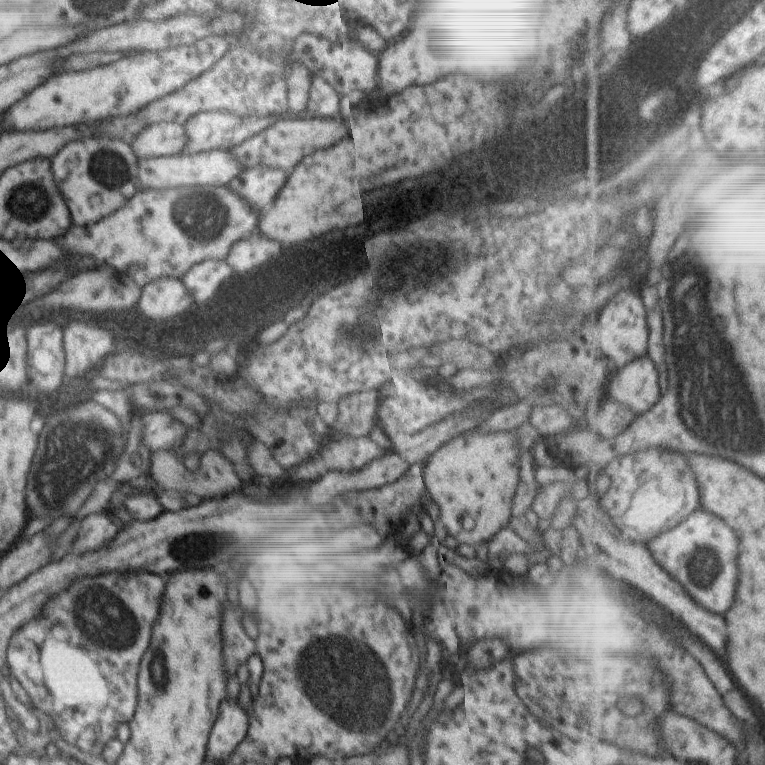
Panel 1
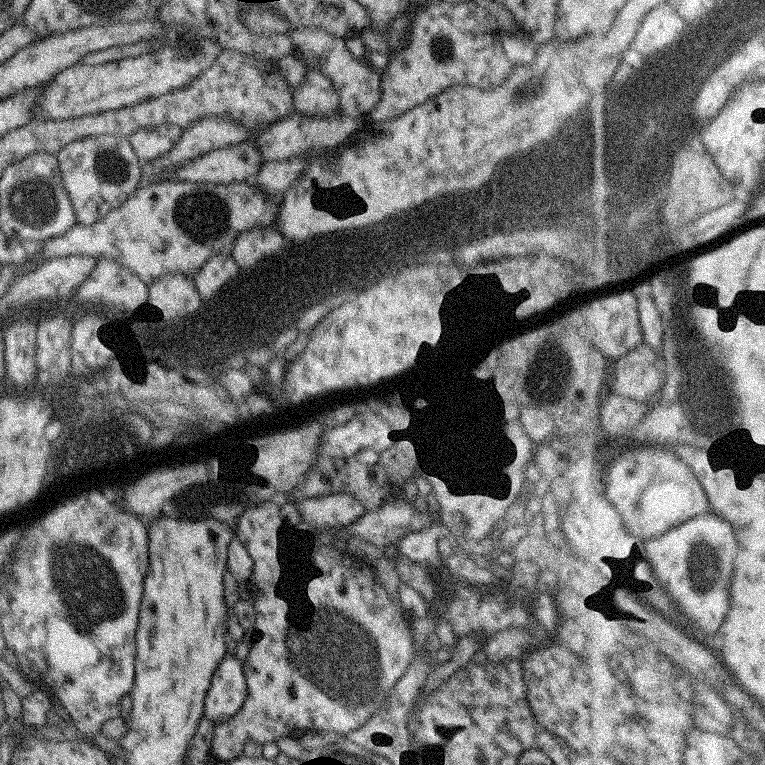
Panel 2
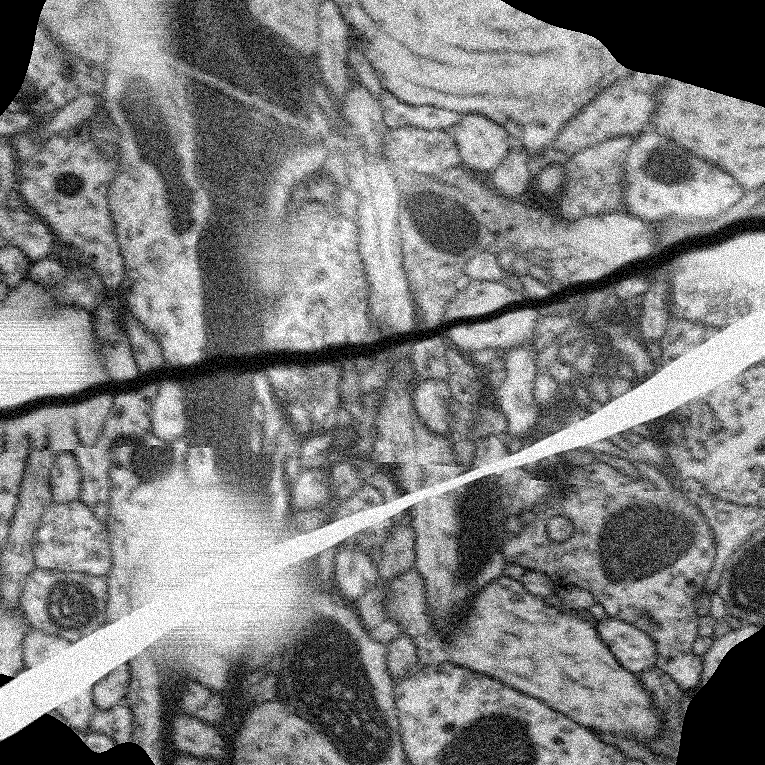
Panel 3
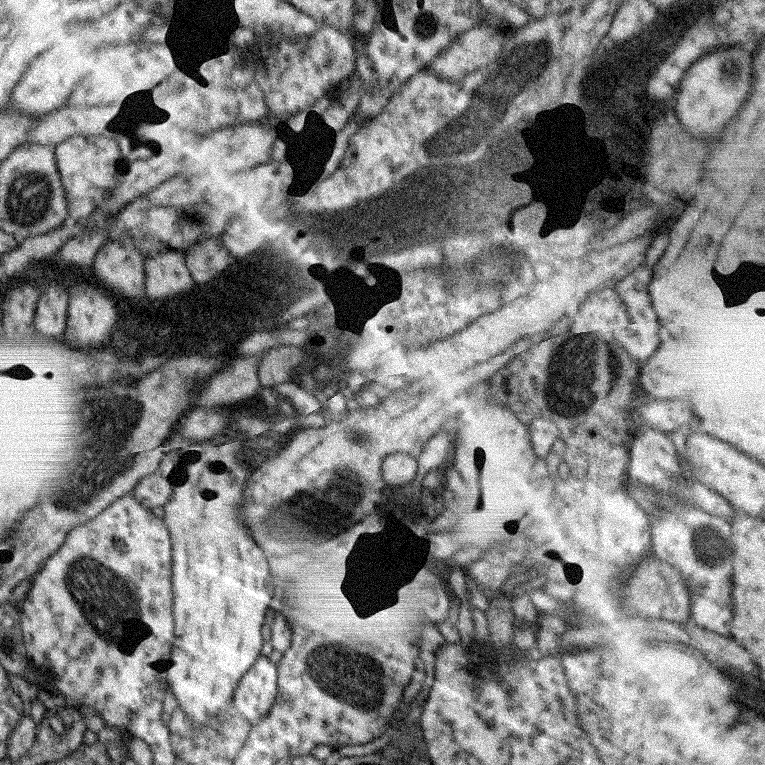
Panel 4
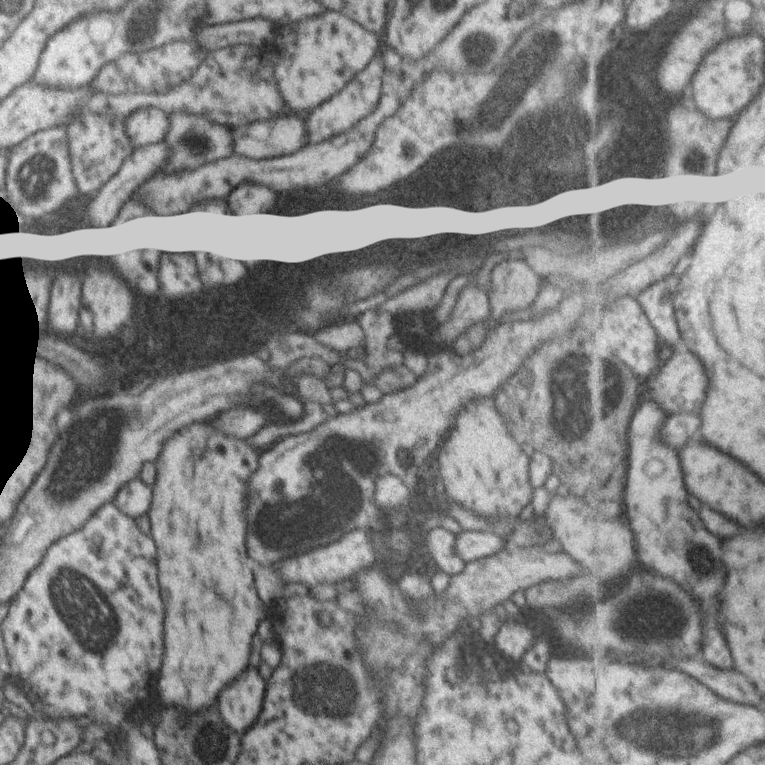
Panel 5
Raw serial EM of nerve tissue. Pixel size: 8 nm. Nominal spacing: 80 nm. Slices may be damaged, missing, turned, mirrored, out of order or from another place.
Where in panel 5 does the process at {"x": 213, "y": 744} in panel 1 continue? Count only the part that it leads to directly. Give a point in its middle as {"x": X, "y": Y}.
{"x": 239, "y": 703}

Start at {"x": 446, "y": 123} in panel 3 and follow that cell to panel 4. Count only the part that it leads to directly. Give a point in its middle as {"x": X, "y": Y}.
{"x": 635, "y": 289}

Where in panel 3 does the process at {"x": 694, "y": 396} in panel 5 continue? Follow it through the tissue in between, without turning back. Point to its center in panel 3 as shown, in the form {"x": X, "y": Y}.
{"x": 484, "y": 143}

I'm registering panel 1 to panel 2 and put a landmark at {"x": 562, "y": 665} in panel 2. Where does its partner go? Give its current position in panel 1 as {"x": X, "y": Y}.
{"x": 562, "y": 657}

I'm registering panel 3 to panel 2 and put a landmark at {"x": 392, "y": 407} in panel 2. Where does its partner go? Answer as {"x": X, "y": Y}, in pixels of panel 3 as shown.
{"x": 414, "y": 360}

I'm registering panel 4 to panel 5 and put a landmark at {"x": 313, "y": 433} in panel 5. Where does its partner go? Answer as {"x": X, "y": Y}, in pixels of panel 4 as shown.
{"x": 331, "y": 422}

